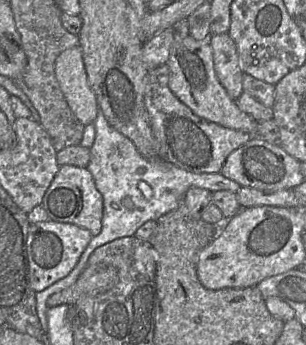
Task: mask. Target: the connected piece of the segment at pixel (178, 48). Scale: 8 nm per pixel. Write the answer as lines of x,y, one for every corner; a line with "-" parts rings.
190,35
172,43
166,64
170,71
170,91
195,115
223,127
255,134
258,122
241,111
219,82
213,64
213,53
209,41
198,41

